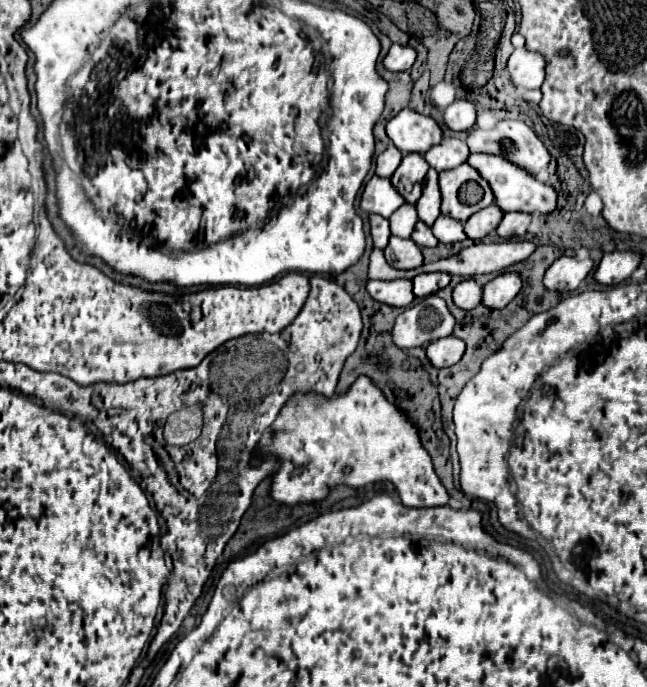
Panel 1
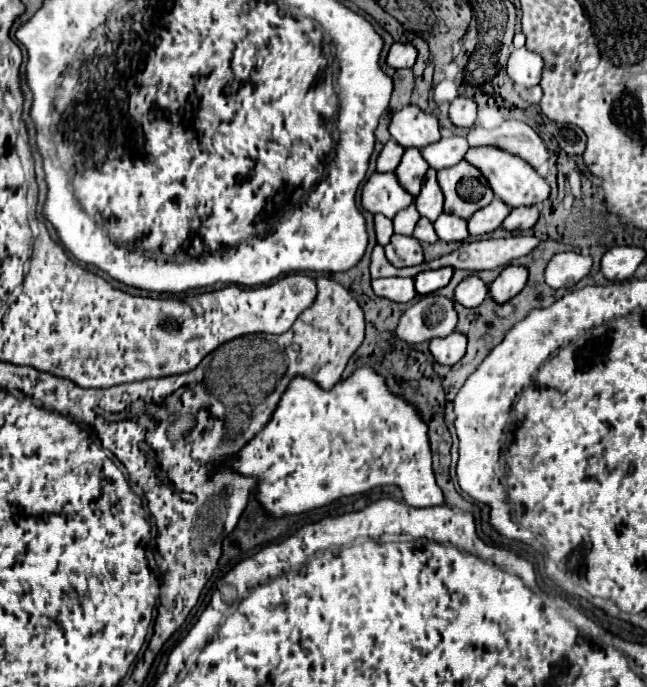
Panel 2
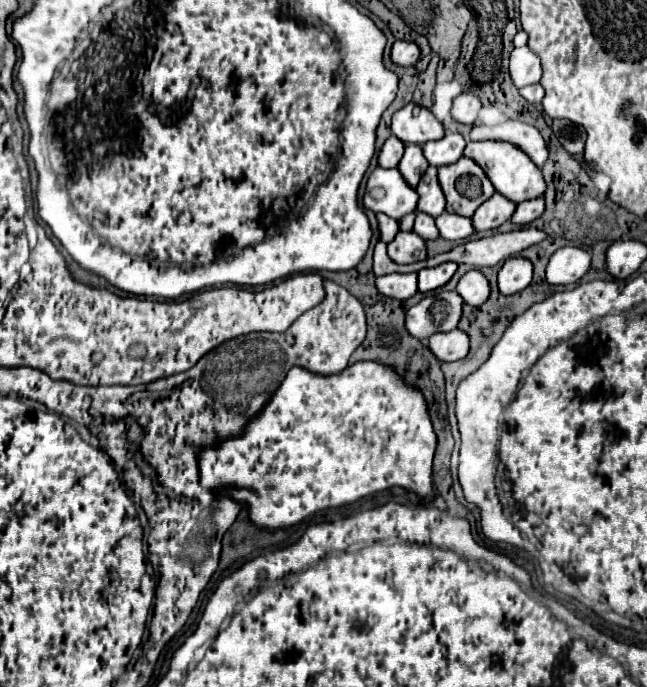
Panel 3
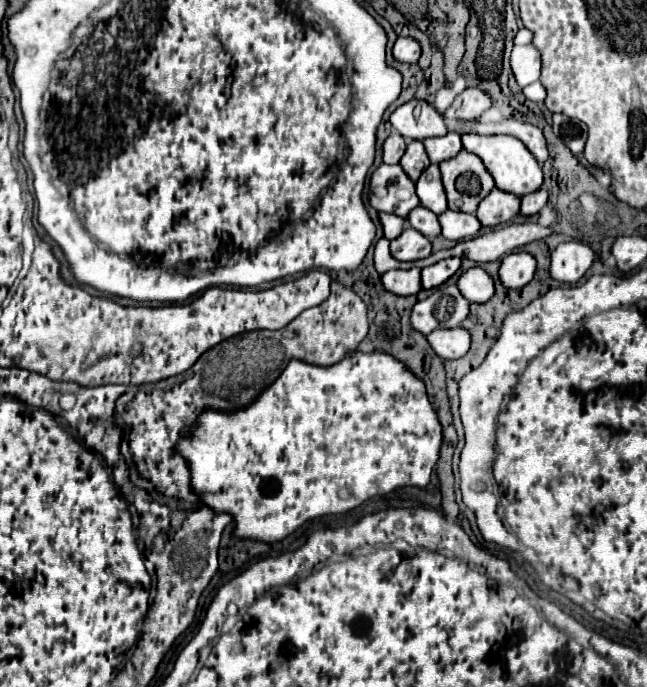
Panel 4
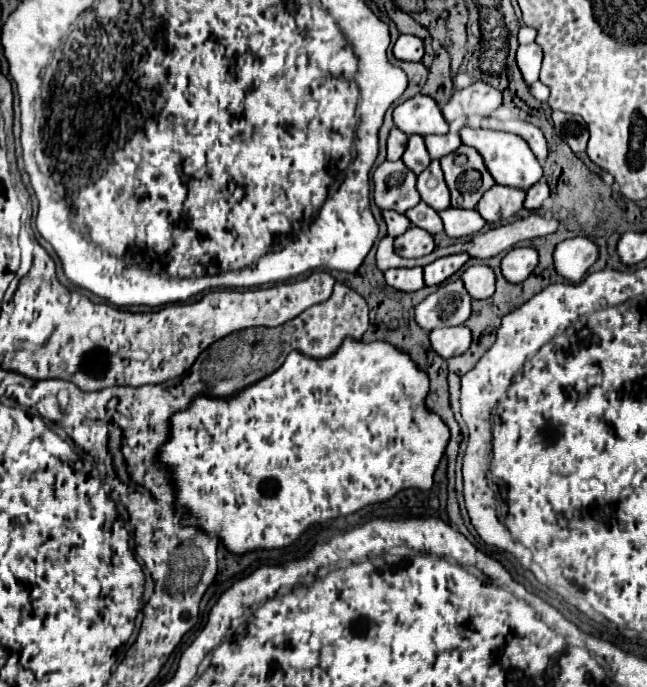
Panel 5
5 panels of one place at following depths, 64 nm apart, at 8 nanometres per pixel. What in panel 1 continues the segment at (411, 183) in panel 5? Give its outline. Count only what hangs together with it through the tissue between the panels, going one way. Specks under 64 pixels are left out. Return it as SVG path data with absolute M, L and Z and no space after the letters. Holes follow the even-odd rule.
M372 176L370 182L364 186L362 198L360 198L360 208L368 214L380 214L384 218L390 218L392 212L396 212L406 200L402 194L392 186L390 178L380 178Z

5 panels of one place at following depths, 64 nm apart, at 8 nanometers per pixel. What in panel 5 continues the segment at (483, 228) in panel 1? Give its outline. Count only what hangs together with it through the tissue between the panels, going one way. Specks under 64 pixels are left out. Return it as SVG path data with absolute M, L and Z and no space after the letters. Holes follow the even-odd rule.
M494 184L478 202L478 212L486 218L486 222L498 222L508 220L518 214L518 210L524 206L526 192L512 186Z

